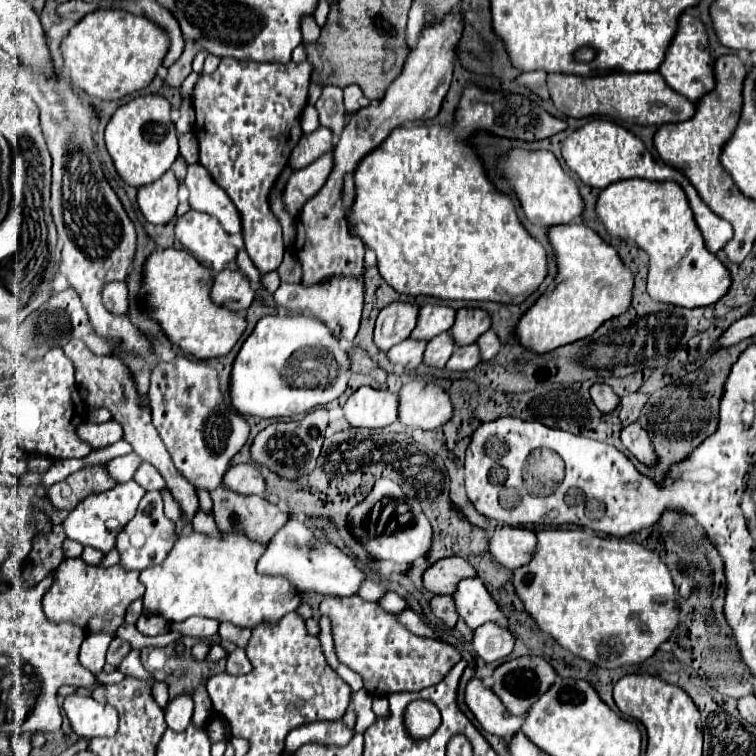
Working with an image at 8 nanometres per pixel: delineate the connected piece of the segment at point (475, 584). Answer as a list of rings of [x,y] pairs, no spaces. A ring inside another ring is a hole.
[[[462,578],[452,594],[458,616],[474,630],[478,624],[496,622],[506,626],[504,614],[498,610],[496,602],[490,598],[480,578]]]

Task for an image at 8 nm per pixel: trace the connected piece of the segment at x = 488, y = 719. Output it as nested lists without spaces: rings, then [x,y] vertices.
[[[472,678],[466,684],[464,702],[474,714],[474,718],[480,722],[480,726],[490,734],[510,738],[510,734],[516,734],[522,726],[522,718],[510,716],[510,712],[506,712],[506,708],[502,706],[500,698],[478,678]]]

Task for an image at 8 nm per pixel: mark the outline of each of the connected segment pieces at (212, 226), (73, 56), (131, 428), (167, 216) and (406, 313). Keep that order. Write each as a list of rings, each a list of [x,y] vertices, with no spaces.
[[[190,210],[176,220],[176,238],[194,254],[194,258],[214,272],[220,272],[230,260],[236,258],[236,246],[230,234],[220,226],[216,218],[204,212]]]
[[[100,8],[90,14],[86,14],[62,40],[62,58],[64,58],[64,68],[70,74],[70,84],[82,92],[86,92],[90,98],[100,98],[100,100],[120,100],[126,94],[132,94],[136,90],[146,88],[152,78],[156,76],[158,66],[162,64],[162,58],[168,50],[166,34],[154,26],[148,18],[134,16],[126,10],[118,8]]]
[[[68,342],[64,346],[64,354],[72,360],[74,364],[74,370],[76,370],[76,382],[78,386],[86,388],[88,390],[88,408],[90,410],[98,410],[98,408],[106,408],[112,412],[112,420],[116,420],[122,428],[124,428],[124,440],[132,444],[134,452],[150,462],[160,474],[162,478],[166,480],[166,486],[170,490],[170,494],[174,496],[174,500],[180,504],[180,510],[182,510],[182,520],[184,522],[190,522],[194,520],[200,504],[198,504],[198,496],[196,496],[196,490],[178,474],[178,470],[174,468],[172,464],[172,458],[158,434],[158,430],[154,428],[152,424],[152,410],[148,404],[144,404],[142,400],[142,394],[138,392],[136,388],[136,382],[134,382],[134,376],[132,372],[120,362],[116,360],[114,356],[98,356],[94,352],[90,352],[90,348],[84,344],[84,342]]]
[[[172,170],[152,184],[138,188],[138,208],[150,224],[168,224],[178,206],[178,182]]]
[[[394,302],[386,306],[376,320],[374,344],[382,352],[388,352],[392,346],[406,340],[410,336],[410,330],[414,330],[416,326],[416,314],[418,314],[418,306],[412,304]]]

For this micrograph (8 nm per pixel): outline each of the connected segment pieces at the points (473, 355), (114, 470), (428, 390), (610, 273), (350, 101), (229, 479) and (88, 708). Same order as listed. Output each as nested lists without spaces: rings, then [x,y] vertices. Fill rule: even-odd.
[[[468,344],[468,346],[462,346],[462,348],[456,348],[456,350],[454,350],[454,354],[450,356],[446,368],[448,368],[448,370],[466,372],[466,370],[472,370],[478,362],[480,362],[478,346],[476,346],[476,344]]]
[[[134,452],[128,454],[128,456],[120,456],[120,458],[114,458],[110,462],[106,462],[106,470],[108,470],[108,476],[116,482],[126,482],[126,480],[132,480],[134,476],[134,466],[138,466],[138,462],[142,462]]]
[[[420,380],[408,382],[398,392],[398,422],[404,426],[418,426],[422,430],[434,430],[452,416],[452,404],[442,388]]]
[[[582,224],[550,226],[546,232],[554,252],[558,274],[554,290],[542,294],[518,320],[514,336],[524,350],[534,354],[550,352],[558,346],[590,336],[602,322],[622,314],[630,304],[632,274],[620,262],[616,250],[608,246],[594,230]]]
[[[350,84],[350,86],[344,88],[344,106],[346,106],[346,112],[348,112],[348,114],[360,110],[362,100],[364,100],[364,98],[362,98],[362,90],[360,90],[358,86]]]
[[[238,464],[228,468],[222,486],[244,496],[264,494],[264,478],[254,464]]]
[[[68,696],[63,702],[62,709],[65,715],[70,718],[72,726],[91,726],[91,729],[77,727],[74,729],[80,737],[110,737],[114,736],[118,728],[118,714],[112,706],[98,704],[92,698],[82,696]]]

